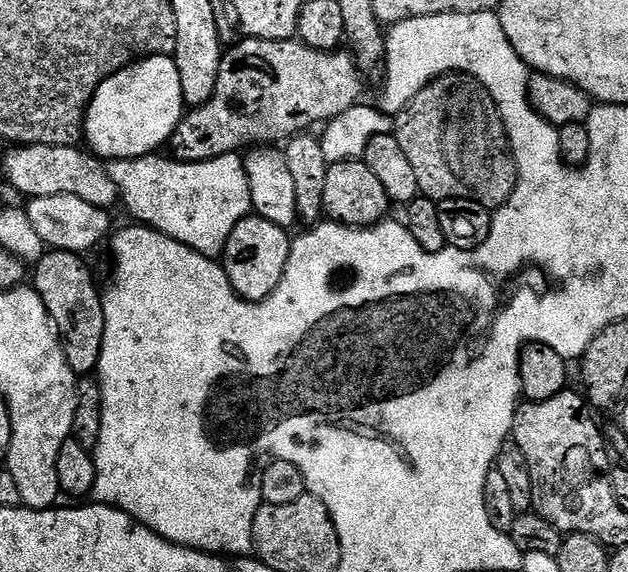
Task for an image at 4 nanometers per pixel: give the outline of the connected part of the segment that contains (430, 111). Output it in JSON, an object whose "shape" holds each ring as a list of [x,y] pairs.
{"shape":[[[446,73],[428,83],[428,87],[417,93],[409,106],[397,114],[393,135],[416,171],[418,192],[423,198],[450,203],[472,199],[485,209],[497,211],[518,186],[518,165],[500,111],[487,89],[468,73]]]}

